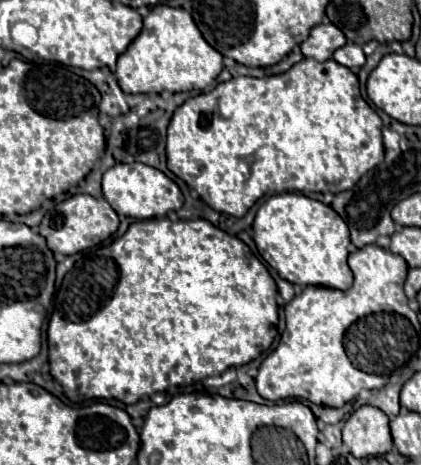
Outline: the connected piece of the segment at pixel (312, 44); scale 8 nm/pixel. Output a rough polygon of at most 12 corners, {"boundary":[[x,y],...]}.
{"boundary":[[332,23],[316,25],[302,43],[304,57],[332,59],[346,37]]}

